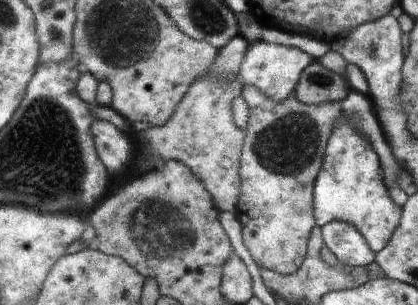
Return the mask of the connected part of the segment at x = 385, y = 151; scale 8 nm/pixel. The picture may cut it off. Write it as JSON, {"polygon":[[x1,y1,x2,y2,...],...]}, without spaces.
{"polygon":[[348,85,349,95,347,100,341,102,342,116,348,121,352,121,352,125,356,125,356,129,360,129,364,138,371,143,374,151,379,155,379,164,389,174,389,184,391,188,396,187,393,183,396,181,396,173,400,173,397,159,391,151,391,145,388,143,378,118,373,109,373,104,369,97,360,95]]}

